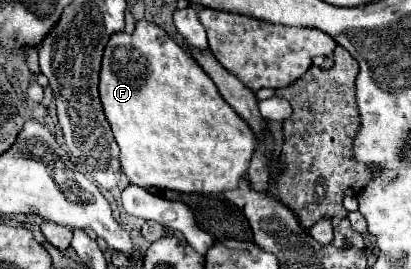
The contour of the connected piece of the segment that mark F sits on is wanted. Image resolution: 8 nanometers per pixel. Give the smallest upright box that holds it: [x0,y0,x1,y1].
[99,20,255,194]

